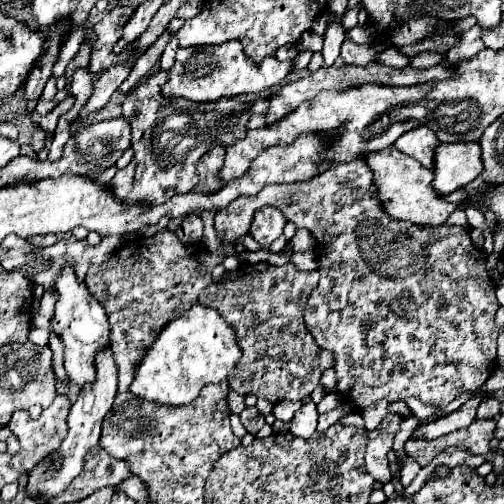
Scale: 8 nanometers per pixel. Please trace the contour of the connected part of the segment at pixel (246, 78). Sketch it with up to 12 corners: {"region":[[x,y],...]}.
{"region":[[242,43],[178,49],[162,93],[218,101],[270,89],[292,59]]}

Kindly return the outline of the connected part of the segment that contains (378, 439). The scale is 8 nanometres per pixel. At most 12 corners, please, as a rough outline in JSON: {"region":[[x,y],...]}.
{"region":[[388,415],[368,433],[366,469],[374,479],[392,479],[386,455],[400,415]]}

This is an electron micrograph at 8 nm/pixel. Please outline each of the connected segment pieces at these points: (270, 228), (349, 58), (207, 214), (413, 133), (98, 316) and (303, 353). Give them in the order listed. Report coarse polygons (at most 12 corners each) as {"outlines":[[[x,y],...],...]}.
{"outlines":[[[276,207],[256,211],[250,235],[270,245],[286,219]],[[352,39],[342,43],[342,59],[350,65],[374,61],[372,45],[356,45]],[[204,211],[202,245],[206,249],[222,247],[214,231],[214,215],[218,211]],[[426,125],[406,131],[394,143],[426,169],[434,167],[440,141]],[[70,265],[56,275],[52,333],[72,383],[92,383],[108,315]],[[242,263],[200,293],[242,349],[232,391],[300,401],[334,367],[318,271]]]}

